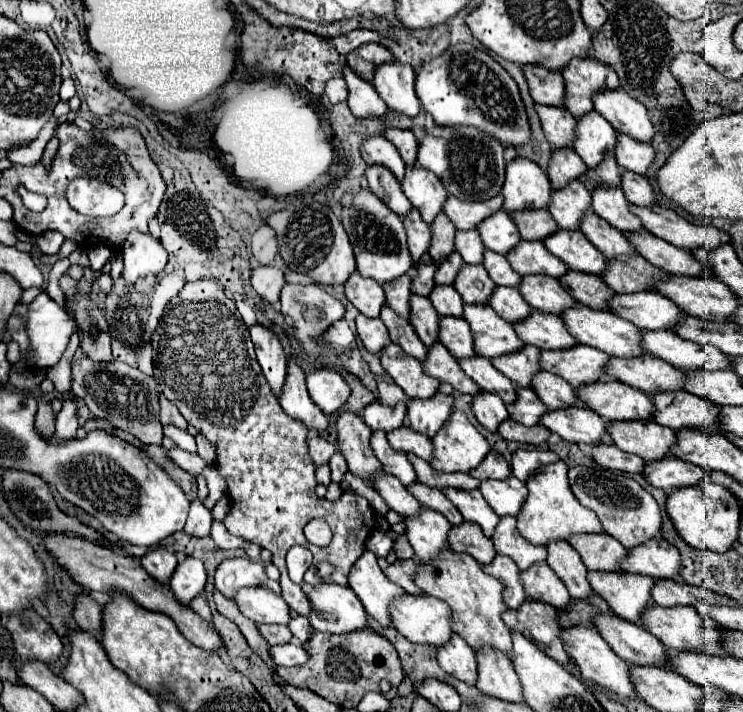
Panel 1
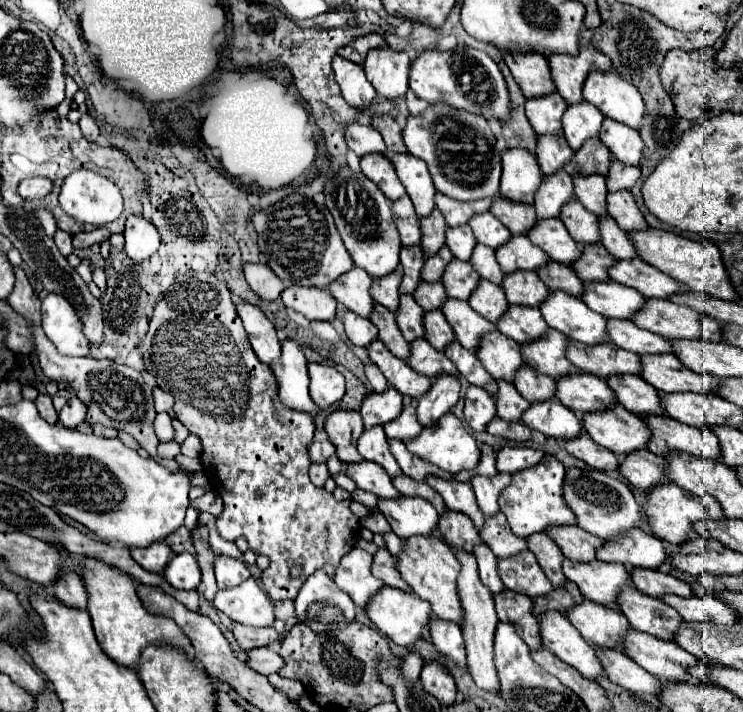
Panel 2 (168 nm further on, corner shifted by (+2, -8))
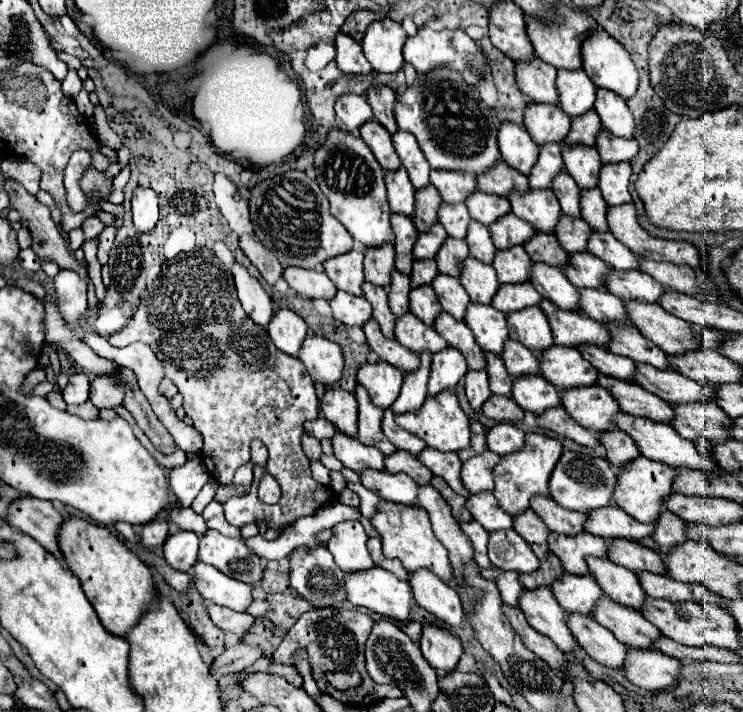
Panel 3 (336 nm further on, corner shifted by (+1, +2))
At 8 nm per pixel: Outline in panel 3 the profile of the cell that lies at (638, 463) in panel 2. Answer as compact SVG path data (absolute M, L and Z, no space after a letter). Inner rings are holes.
M617 428L613 432L601 434L601 444L605 446L607 460L613 466L625 466L633 462L637 456L641 456L637 444L627 436L627 432L621 432Z

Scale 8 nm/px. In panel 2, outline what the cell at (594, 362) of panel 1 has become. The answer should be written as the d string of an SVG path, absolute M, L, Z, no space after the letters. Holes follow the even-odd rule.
M548 328L548 338L536 338L536 342L522 346L524 364L550 378L570 374L574 372L574 366L566 358L566 346L568 338L564 338L564 334L560 334L558 330Z

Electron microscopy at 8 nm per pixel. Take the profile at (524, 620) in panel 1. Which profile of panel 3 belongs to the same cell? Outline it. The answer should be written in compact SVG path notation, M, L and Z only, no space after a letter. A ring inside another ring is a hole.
M495 568L487 570L487 574L491 574L493 580L495 580L495 574L497 574L497 588L501 592L501 600L505 604L513 606L513 608L519 606L519 598L525 590L519 582L519 574L517 572L501 572L501 570L495 570Z

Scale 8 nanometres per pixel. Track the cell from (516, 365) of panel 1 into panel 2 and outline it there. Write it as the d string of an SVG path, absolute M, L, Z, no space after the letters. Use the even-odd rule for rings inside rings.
M488 334L484 342L480 342L480 350L476 350L482 366L496 380L512 382L516 370L524 364L520 356L520 344L508 340L504 334Z

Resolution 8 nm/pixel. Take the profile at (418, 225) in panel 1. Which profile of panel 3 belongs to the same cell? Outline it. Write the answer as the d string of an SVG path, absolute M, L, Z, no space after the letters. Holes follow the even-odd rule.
M399 168L397 172L385 172L385 184L387 184L387 200L391 212L413 218L415 188L411 186L405 168Z

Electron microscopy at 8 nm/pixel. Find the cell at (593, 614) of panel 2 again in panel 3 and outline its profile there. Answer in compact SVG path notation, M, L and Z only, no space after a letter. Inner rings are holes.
M565 574L553 582L553 594L567 612L591 616L597 602L603 598L603 590L593 576Z

